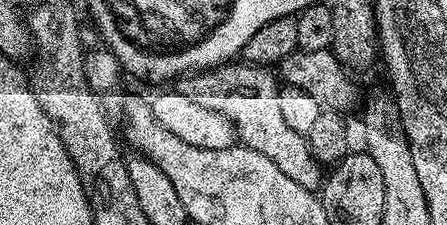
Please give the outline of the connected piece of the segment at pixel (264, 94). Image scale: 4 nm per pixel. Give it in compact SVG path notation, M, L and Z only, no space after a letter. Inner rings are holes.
M229 61L206 71L179 76L175 80L174 90L205 109L222 113L222 117L229 119L235 127L236 138L243 146L262 153L262 157L270 157L270 161L274 161L274 165L278 165L278 169L282 169L290 181L298 181L298 185L307 191L316 191L322 183L322 164L312 155L307 138L286 125L278 105L282 87L277 76L273 72L272 76L268 71L271 70L264 65Z

